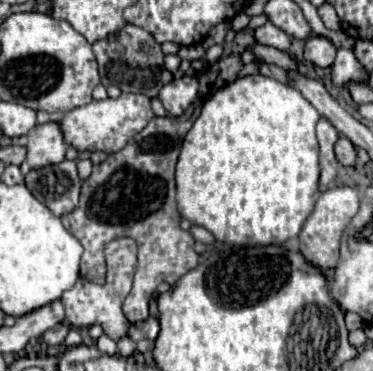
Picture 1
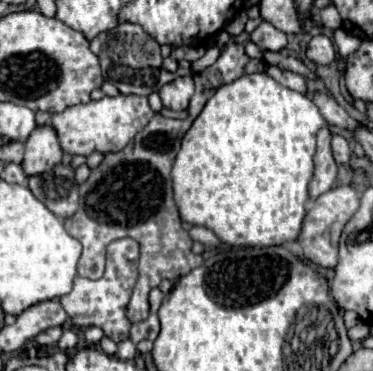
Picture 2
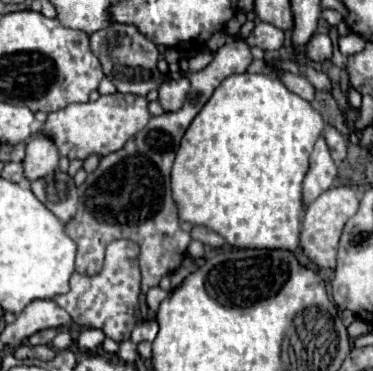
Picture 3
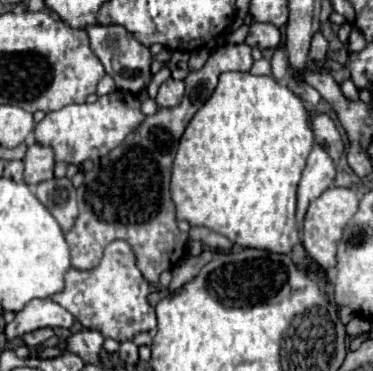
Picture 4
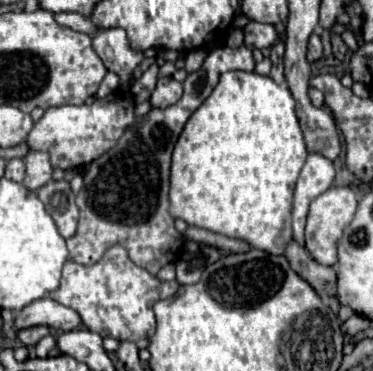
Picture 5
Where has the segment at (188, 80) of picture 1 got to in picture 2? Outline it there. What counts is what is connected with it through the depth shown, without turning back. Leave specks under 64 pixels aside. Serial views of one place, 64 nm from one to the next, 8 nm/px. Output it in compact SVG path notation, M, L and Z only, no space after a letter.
M178 76L176 80L172 80L164 88L160 88L160 98L162 98L164 108L180 112L180 110L188 108L192 92L194 92L192 76Z

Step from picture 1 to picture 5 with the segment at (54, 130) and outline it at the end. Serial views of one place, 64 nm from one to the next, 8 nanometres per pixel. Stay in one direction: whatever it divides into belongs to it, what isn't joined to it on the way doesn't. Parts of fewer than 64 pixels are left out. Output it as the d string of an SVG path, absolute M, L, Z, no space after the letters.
M30 150L26 154L24 162L26 162L26 178L22 184L28 190L38 190L40 186L44 186L52 180L52 164L50 164L48 152Z

